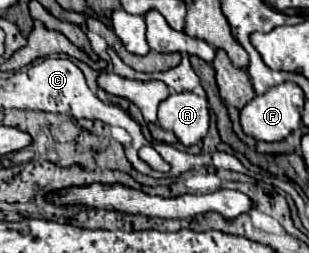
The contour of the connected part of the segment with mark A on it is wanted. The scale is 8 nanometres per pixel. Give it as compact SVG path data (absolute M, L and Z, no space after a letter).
M173 93L159 105L159 125L173 131L185 147L199 143L207 135L209 121L207 99L195 93Z

